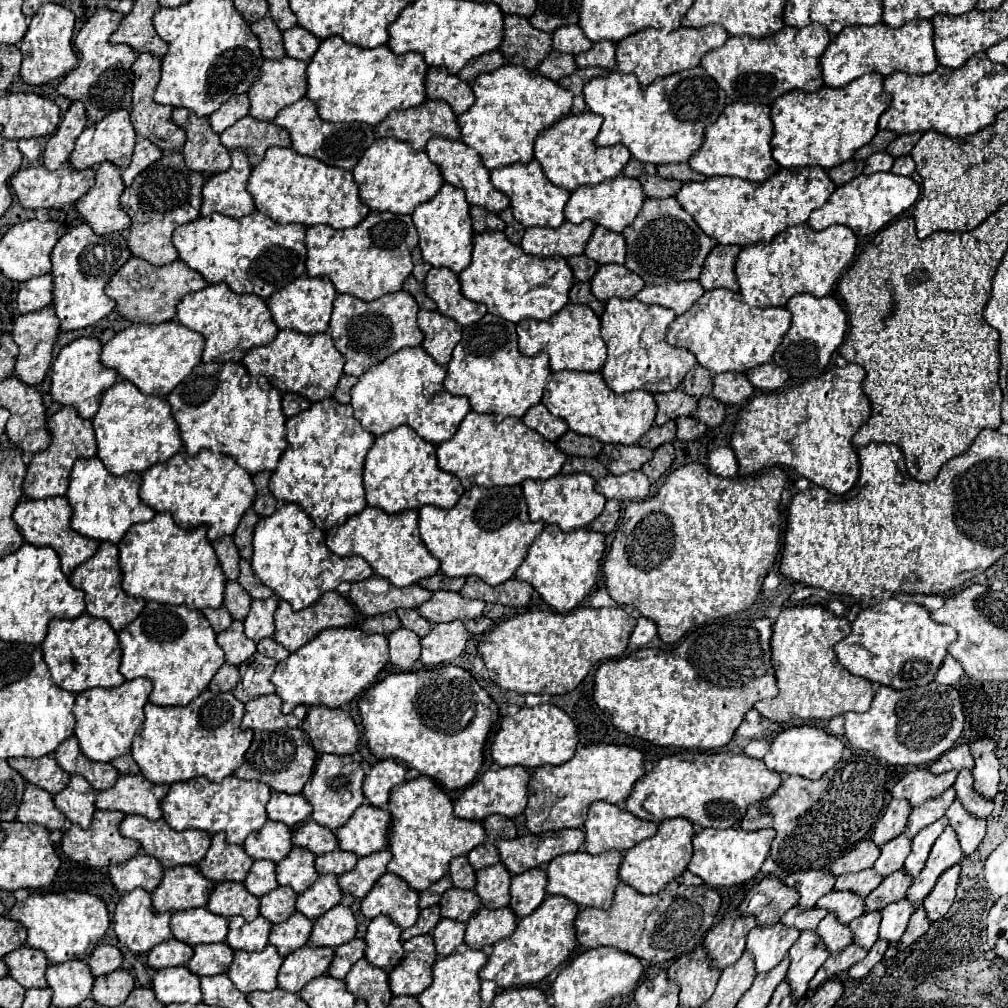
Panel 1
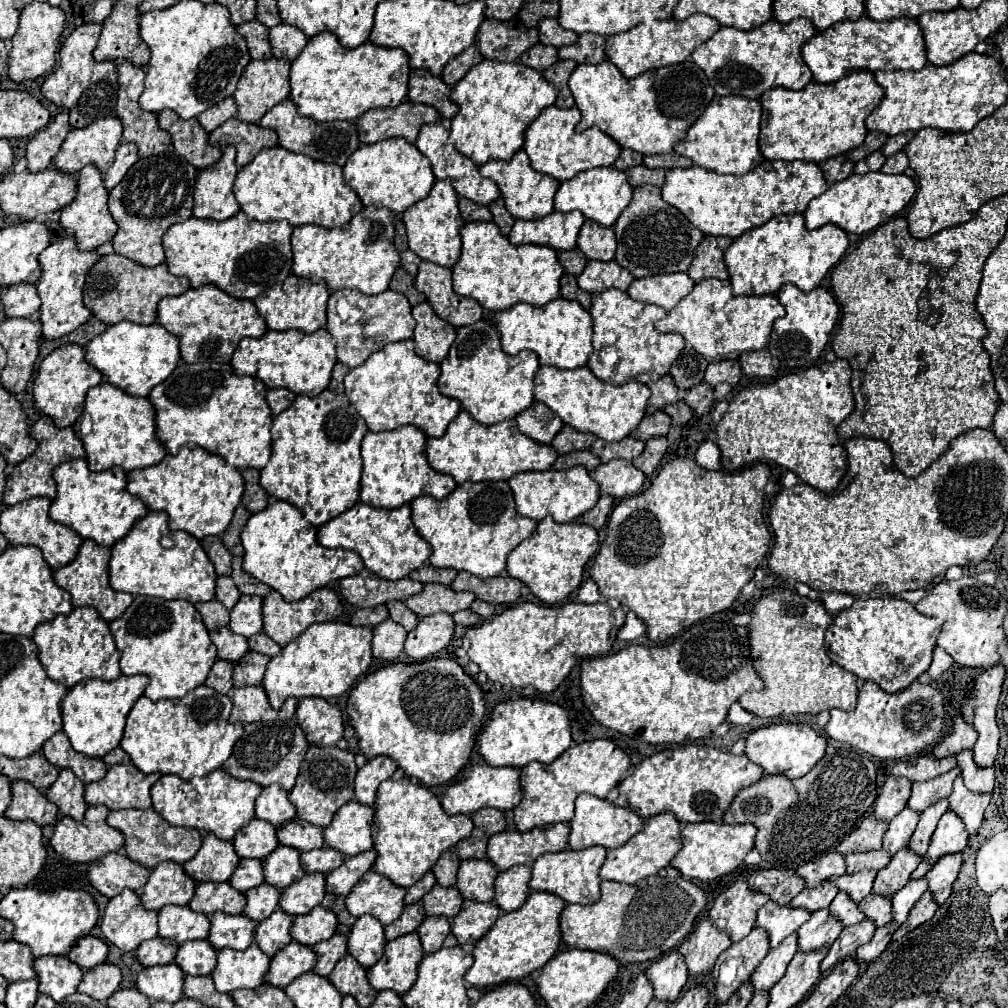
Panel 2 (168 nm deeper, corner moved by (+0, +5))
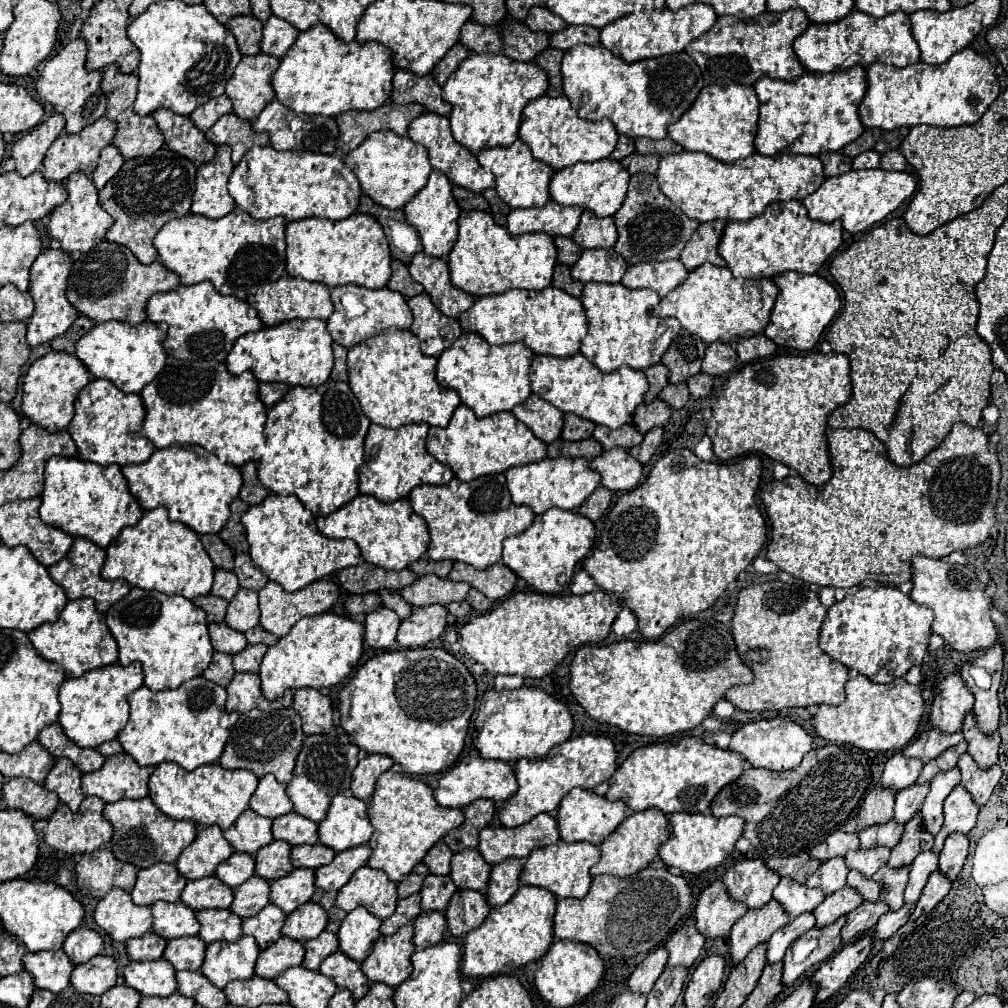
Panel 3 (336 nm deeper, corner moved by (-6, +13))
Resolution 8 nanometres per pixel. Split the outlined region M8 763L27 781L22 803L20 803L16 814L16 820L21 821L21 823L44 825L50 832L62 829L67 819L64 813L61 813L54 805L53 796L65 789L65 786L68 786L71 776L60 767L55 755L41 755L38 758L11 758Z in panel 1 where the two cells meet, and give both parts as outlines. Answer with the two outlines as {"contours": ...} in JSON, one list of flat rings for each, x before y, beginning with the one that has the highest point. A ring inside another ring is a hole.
{"contours":[[[53,754,38,758,11,758,8,763,24,776,27,784,37,785,53,796,70,783,71,776,60,767]],[[26,784,16,820,21,823,44,825,52,832,62,829,67,819,64,813,61,813,54,805,53,795,37,785]]]}

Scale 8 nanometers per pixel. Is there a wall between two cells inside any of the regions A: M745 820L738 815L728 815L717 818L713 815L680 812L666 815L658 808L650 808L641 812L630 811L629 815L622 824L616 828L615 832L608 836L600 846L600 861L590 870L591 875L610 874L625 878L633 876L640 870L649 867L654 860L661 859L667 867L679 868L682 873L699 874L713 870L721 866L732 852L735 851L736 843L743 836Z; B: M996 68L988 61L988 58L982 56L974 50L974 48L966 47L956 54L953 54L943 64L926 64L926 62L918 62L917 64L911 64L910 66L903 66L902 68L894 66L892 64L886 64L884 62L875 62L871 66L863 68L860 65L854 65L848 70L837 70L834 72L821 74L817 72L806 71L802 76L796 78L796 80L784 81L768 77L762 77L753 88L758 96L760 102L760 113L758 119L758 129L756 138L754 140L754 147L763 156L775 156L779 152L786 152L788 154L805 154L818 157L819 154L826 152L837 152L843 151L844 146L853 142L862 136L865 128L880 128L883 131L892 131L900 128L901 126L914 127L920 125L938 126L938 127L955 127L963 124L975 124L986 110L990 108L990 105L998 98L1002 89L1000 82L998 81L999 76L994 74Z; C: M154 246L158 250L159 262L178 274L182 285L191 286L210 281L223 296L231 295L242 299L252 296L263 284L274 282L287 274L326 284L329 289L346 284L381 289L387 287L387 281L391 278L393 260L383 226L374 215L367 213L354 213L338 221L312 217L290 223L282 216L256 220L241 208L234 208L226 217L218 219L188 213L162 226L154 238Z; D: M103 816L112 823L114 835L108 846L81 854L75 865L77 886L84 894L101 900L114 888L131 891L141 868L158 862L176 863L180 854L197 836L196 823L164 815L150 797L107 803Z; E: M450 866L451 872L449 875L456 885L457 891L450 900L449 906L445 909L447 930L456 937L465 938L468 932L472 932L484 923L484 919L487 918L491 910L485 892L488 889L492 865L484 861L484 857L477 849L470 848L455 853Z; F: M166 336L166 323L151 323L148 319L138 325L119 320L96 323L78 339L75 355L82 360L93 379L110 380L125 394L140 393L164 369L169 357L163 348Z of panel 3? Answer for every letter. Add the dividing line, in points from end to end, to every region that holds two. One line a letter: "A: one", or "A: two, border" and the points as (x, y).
A: two, border (669, 815), (667, 820), (669, 836), (659, 846), (659, 857)
B: two, border (866, 69), (867, 89), (858, 106), (858, 115), (865, 127)
C: two, border (288, 223), (285, 226), (284, 239), (285, 269), (288, 273)
D: two, border (108, 846), (119, 859), (132, 863), (139, 868)
E: two, border (457, 891), (468, 888), (484, 893)
F: one

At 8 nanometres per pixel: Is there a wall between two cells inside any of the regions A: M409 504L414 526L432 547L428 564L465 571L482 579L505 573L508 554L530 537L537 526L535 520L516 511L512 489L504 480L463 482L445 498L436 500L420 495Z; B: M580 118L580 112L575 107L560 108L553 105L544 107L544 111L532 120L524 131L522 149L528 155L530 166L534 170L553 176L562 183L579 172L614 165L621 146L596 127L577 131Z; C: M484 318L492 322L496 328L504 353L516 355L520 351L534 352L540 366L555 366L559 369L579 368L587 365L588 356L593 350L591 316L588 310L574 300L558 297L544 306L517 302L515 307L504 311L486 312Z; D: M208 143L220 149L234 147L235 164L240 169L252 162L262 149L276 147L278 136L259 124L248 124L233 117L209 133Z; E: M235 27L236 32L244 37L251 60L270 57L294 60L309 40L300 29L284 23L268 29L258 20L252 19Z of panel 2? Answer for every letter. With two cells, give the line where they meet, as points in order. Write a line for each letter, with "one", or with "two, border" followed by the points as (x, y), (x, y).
A: one
B: one
C: one
D: one
E: two, border (269, 29), (268, 40), (272, 56)

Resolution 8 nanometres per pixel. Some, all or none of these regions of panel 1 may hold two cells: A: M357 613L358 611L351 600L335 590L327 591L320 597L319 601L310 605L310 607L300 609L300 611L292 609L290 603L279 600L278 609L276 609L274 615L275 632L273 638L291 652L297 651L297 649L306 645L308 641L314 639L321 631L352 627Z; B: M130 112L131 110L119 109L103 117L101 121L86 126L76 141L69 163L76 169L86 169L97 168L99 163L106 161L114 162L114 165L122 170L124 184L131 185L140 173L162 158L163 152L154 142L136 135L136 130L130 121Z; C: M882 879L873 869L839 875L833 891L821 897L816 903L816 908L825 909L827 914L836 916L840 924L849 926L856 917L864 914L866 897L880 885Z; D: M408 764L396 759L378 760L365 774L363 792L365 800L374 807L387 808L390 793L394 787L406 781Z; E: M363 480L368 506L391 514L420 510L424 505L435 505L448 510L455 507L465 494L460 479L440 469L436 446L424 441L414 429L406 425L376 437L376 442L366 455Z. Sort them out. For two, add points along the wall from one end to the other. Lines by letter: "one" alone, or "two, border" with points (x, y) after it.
A: one
B: two, border (138, 137), (133, 147), (131, 161), (122, 170)
C: two, border (833, 890), (848, 890), (864, 899)
D: one
E: one

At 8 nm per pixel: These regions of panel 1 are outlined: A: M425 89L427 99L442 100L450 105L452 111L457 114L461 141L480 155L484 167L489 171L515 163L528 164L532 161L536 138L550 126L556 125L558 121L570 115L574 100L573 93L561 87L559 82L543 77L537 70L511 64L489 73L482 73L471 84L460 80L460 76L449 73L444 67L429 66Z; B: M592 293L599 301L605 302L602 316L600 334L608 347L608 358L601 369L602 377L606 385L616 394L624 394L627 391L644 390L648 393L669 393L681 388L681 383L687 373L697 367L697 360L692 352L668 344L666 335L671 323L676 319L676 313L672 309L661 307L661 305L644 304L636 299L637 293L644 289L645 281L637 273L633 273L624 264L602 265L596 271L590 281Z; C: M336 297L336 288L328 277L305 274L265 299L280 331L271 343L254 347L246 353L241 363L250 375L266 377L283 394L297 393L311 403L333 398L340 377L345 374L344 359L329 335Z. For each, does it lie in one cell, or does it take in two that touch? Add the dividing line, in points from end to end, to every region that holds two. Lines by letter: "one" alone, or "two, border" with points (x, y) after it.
A: two, border (471, 84), (474, 96), (473, 103), (465, 111), (457, 115)
B: two, border (635, 298), (613, 297), (604, 301)
C: two, border (280, 330), (290, 328), (306, 334), (321, 331), (328, 332)

